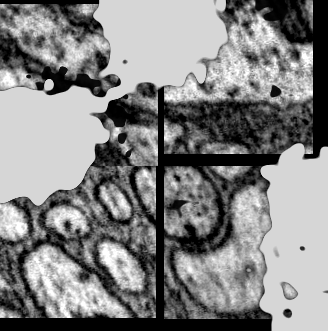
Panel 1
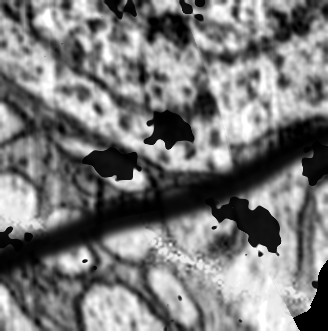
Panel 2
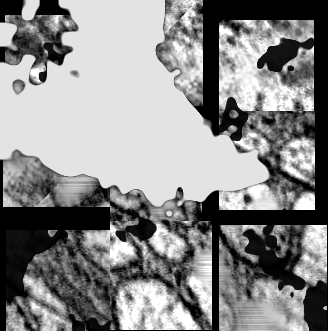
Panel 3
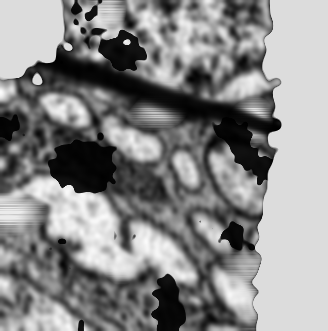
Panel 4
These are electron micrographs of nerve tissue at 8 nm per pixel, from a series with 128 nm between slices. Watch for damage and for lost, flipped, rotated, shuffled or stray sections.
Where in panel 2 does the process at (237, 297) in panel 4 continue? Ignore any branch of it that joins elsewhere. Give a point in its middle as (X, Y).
(172, 296)

